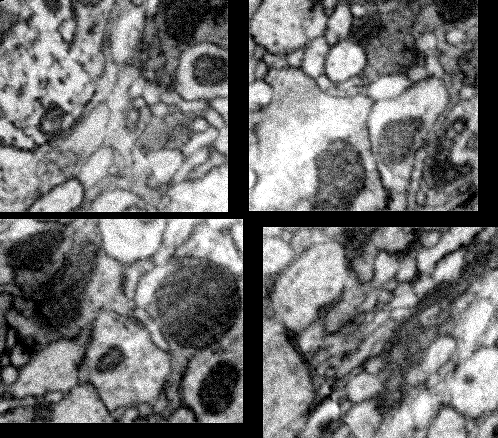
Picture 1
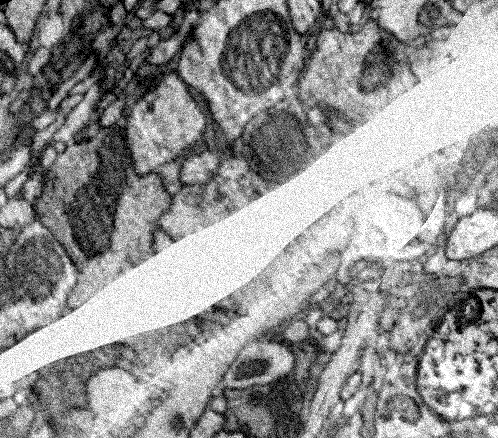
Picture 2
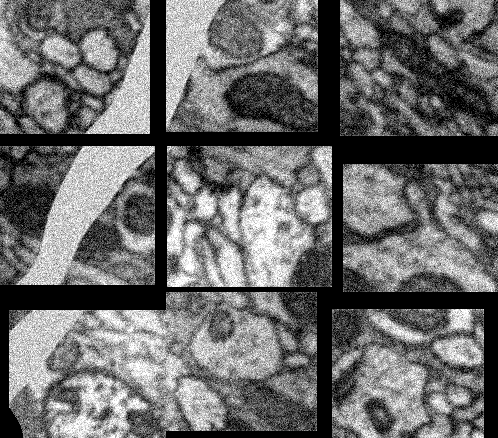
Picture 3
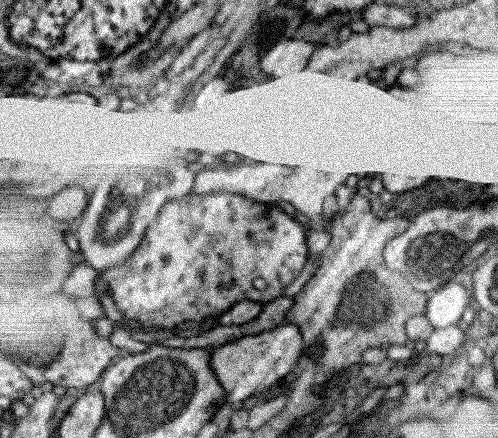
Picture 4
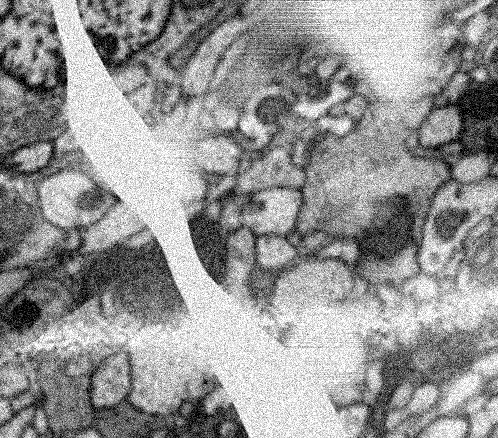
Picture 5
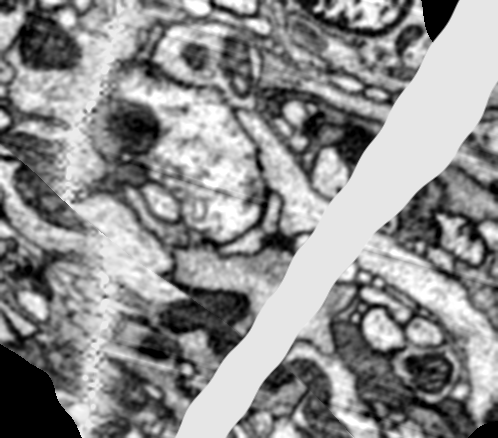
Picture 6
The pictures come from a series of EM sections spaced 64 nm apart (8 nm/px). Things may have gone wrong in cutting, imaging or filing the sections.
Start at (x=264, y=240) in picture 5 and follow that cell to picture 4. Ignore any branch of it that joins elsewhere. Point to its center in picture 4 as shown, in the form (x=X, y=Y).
(x=244, y=312)

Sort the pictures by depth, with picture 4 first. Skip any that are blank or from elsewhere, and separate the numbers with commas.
4, 6, 2, 3, 1, 5

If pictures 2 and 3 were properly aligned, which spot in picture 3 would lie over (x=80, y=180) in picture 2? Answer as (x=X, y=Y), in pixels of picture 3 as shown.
(x=310, y=88)

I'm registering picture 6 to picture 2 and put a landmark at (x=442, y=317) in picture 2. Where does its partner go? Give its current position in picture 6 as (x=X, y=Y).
(x=319, y=16)

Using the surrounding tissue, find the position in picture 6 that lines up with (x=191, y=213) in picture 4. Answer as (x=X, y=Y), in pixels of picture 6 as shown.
(x=227, y=120)

